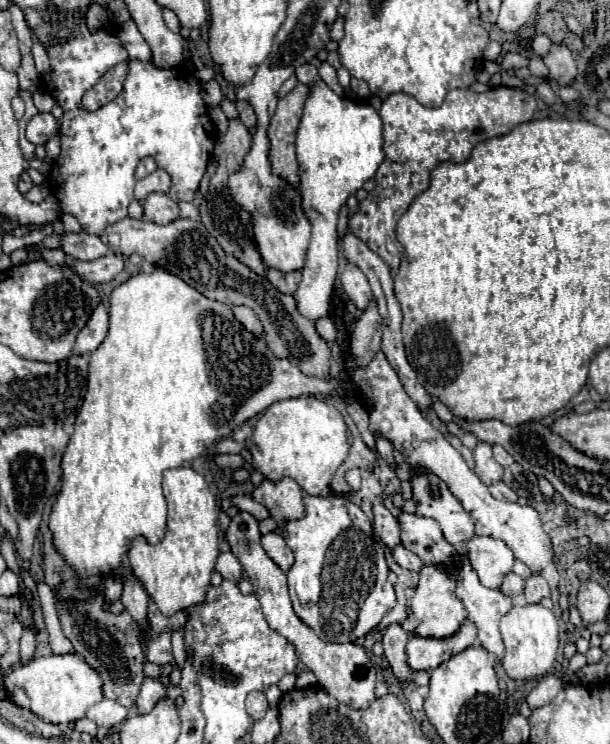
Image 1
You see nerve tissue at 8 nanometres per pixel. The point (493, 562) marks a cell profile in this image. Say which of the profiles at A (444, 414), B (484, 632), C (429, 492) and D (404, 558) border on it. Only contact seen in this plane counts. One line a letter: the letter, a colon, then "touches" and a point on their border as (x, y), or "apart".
A: apart
B: touches (478, 577)
C: touches (467, 541)
D: apart

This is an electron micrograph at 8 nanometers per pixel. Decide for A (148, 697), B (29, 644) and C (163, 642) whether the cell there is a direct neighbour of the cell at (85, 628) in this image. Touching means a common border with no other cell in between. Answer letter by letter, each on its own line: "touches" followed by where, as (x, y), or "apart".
A: touches (138, 693)
B: apart
C: touches (144, 652)

